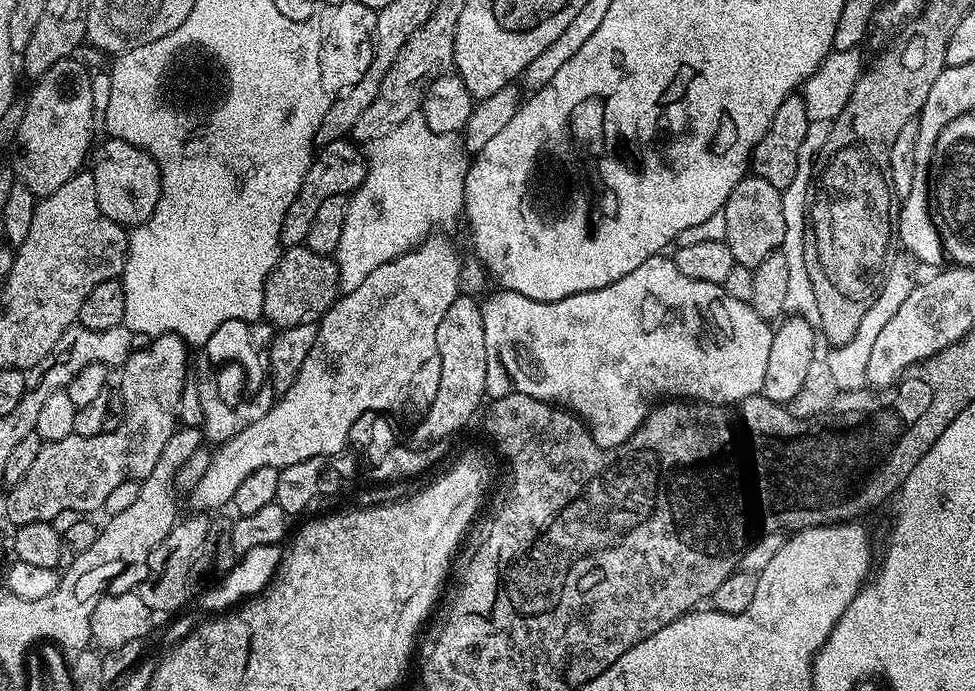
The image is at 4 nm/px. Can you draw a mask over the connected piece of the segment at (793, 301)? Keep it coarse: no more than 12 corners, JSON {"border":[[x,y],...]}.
{"border":[[809,121],[794,181],[781,191],[785,311],[819,323],[806,269],[808,202],[833,121]]}

